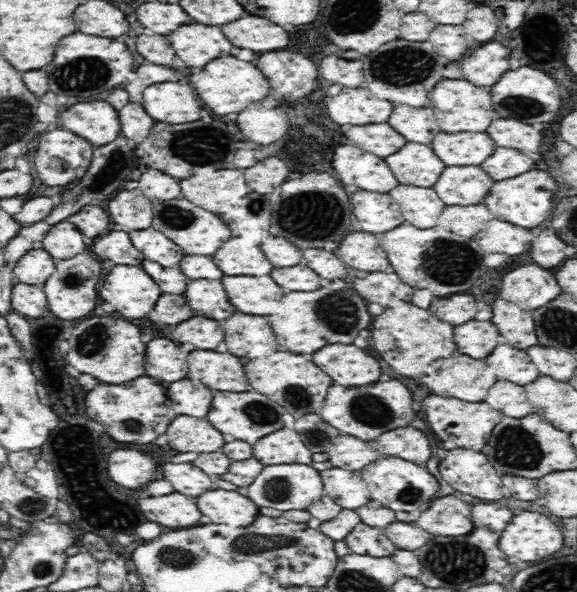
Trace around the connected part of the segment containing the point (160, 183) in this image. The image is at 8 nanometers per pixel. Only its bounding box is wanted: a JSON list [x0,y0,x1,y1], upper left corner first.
[138,169,181,201]

